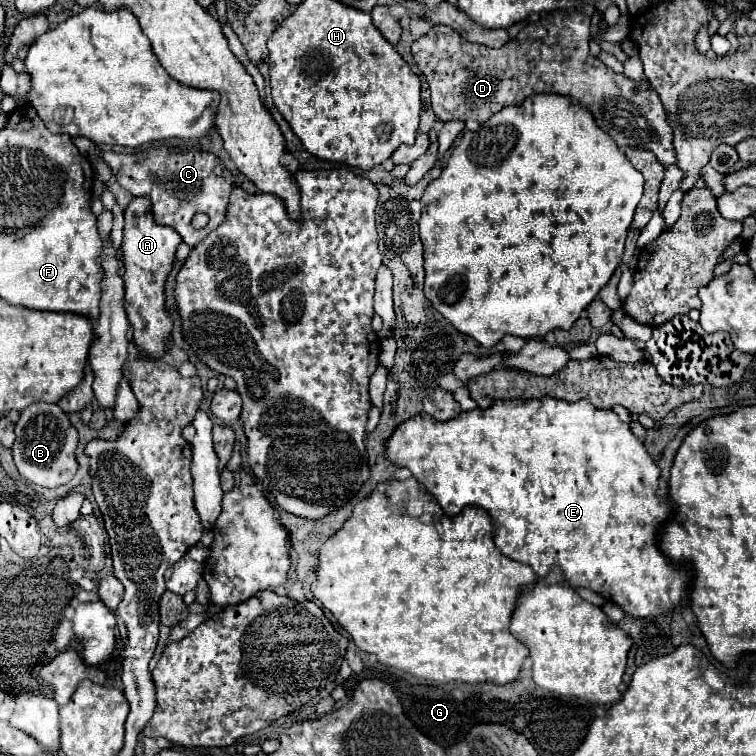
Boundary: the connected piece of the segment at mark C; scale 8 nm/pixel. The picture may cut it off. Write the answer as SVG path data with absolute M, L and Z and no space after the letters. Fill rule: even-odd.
M105 150L103 160L113 170L113 176L125 190L129 190L133 196L149 196L153 202L151 212L155 222L175 228L183 242L191 248L201 242L201 238L205 238L211 230L215 230L221 220L225 220L225 208L233 190L233 174L225 170L219 164L219 158L211 152L143 150L135 154L119 154L113 150ZM197 212L209 216L209 224L201 230L195 230L191 226L191 218Z

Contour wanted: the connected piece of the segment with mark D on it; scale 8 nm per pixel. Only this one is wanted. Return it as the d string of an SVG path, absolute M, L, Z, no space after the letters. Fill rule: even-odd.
M556 10L545 14L539 18L539 28L525 30L527 34L515 38L513 42L505 44L503 48L487 48L481 44L471 44L465 38L461 38L457 32L453 32L449 26L431 26L431 30L421 36L419 40L413 42L411 54L419 66L419 70L425 74L429 90L431 90L431 108L435 116L443 122L449 120L475 120L485 122L489 120L495 112L503 110L505 106L519 106L527 96L533 94L561 94L575 98L585 110L591 112L595 124L607 132L619 148L625 146L635 146L635 148L645 148L651 150L657 160L663 166L669 166L675 162L675 152L673 152L673 132L671 126L667 124L667 116L663 110L663 104L657 96L657 92L649 86L647 80L631 80L625 74L617 74L607 68L597 56L591 56L589 52L589 40L591 40L591 17L577 11L567 12Z

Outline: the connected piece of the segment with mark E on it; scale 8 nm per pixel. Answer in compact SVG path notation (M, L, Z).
M545 396L543 400L495 400L495 404L491 404L489 408L481 410L469 410L469 412L461 412L459 416L455 416L453 420L435 420L433 416L427 414L419 414L419 416L411 416L409 420L401 422L393 434L387 438L385 442L385 458L399 468L409 468L411 474L421 480L421 484L429 490L429 494L439 502L439 506L443 508L443 512L447 516L455 516L459 514L465 506L479 506L485 508L493 520L495 520L495 544L497 548L523 564L529 564L533 568L533 572L539 578L545 578L553 568L561 568L563 578L569 582L569 586L579 588L585 586L597 594L601 594L603 598L607 598L609 602L615 602L623 608L625 614L635 616L635 618L645 618L645 616L653 616L653 614L663 614L673 610L675 606L681 604L683 594L687 594L687 586L691 580L691 570L685 566L677 566L671 564L657 548L657 530L659 526L671 516L671 504L667 498L657 498L657 482L659 482L659 468L655 466L655 462L651 460L651 456L647 454L643 442L639 442L631 430L629 424L621 422L617 418L615 412L611 410L601 410L595 408L589 400L579 400L575 404L565 402L565 400L557 400L551 396Z

